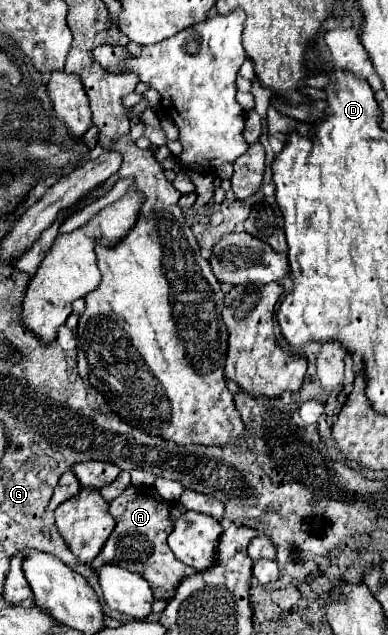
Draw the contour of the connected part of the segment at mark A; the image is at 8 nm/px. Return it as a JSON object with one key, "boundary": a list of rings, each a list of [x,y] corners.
{"boundary":[[[128,486],[118,498],[110,502],[110,514],[116,520],[116,528],[106,540],[102,552],[92,560],[92,570],[98,570],[104,564],[118,564],[118,566],[132,566],[134,572],[142,574],[146,582],[152,586],[154,596],[168,600],[172,598],[178,582],[184,576],[194,574],[190,566],[184,566],[182,562],[176,560],[174,552],[168,548],[166,538],[172,532],[172,522],[170,522],[170,502],[164,502],[160,494],[156,494],[154,486]]]}

